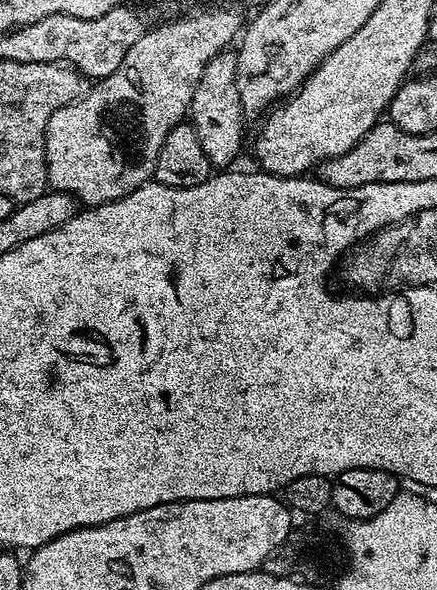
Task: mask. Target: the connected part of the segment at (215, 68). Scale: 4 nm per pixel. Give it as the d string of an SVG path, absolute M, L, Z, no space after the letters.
M233 53L218 54L206 65L201 87L194 96L192 119L194 118L195 128L193 129L208 156L211 167L214 168L233 167L230 165L237 160L238 153L242 150L242 141L246 138L246 126L242 123L244 111L238 91L237 72L238 60Z

